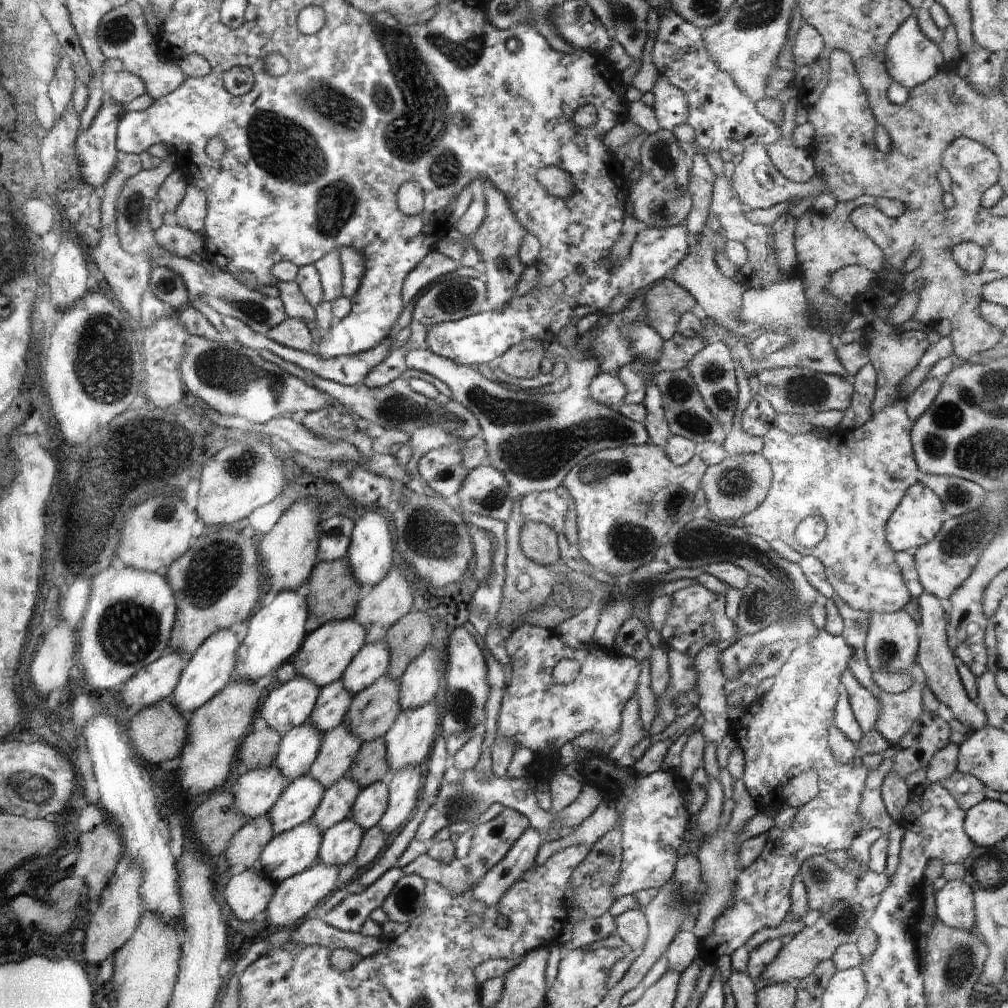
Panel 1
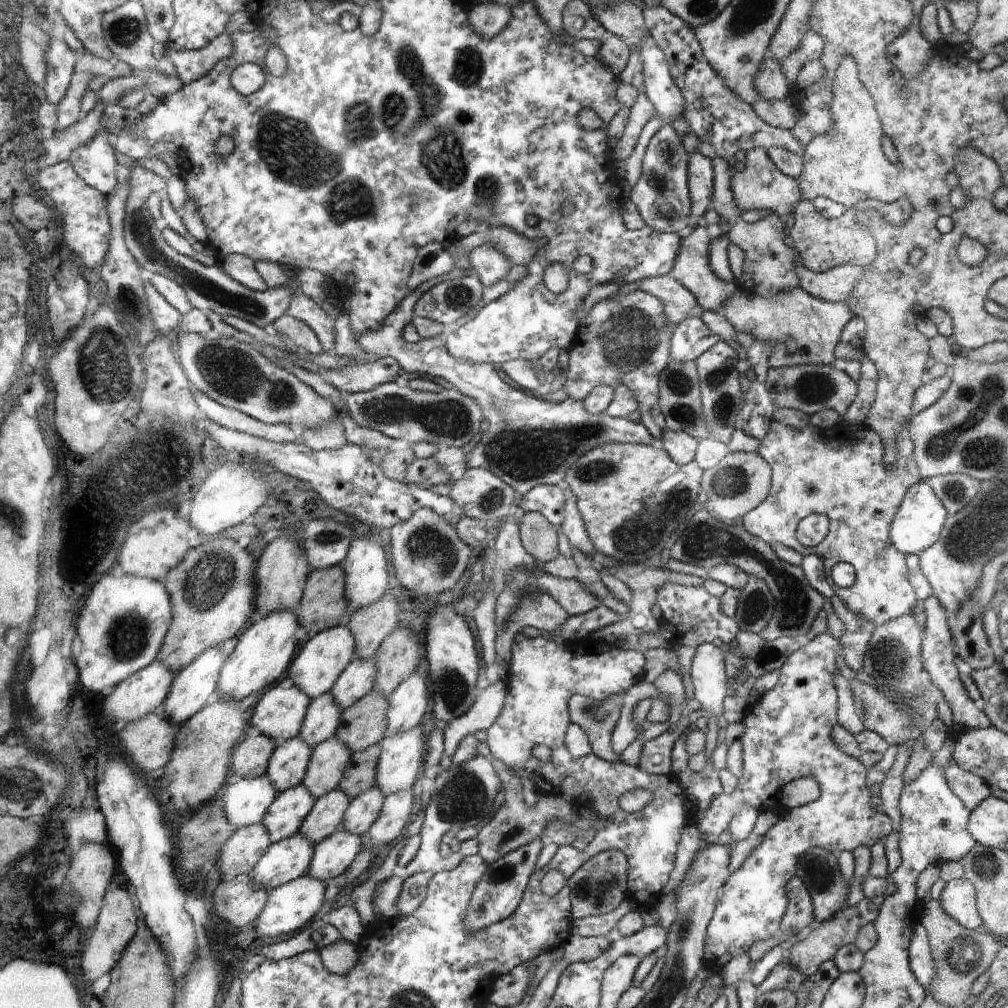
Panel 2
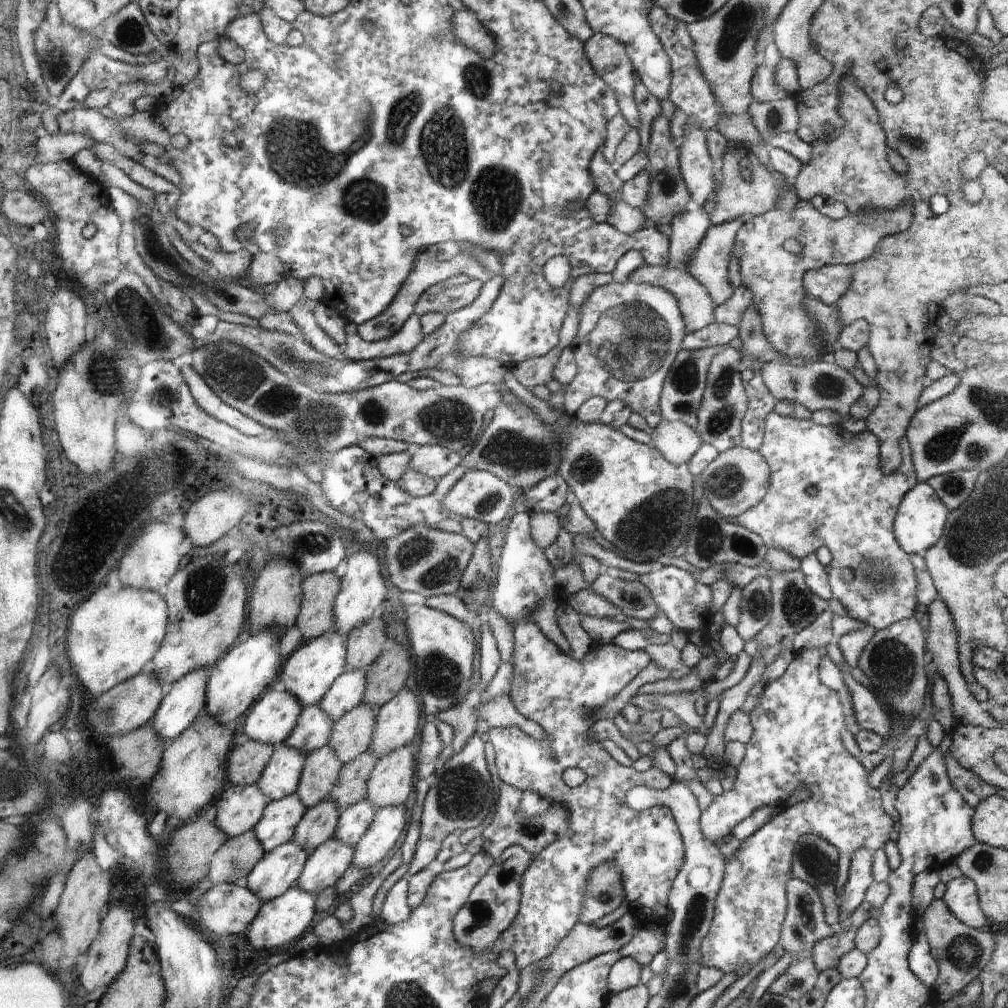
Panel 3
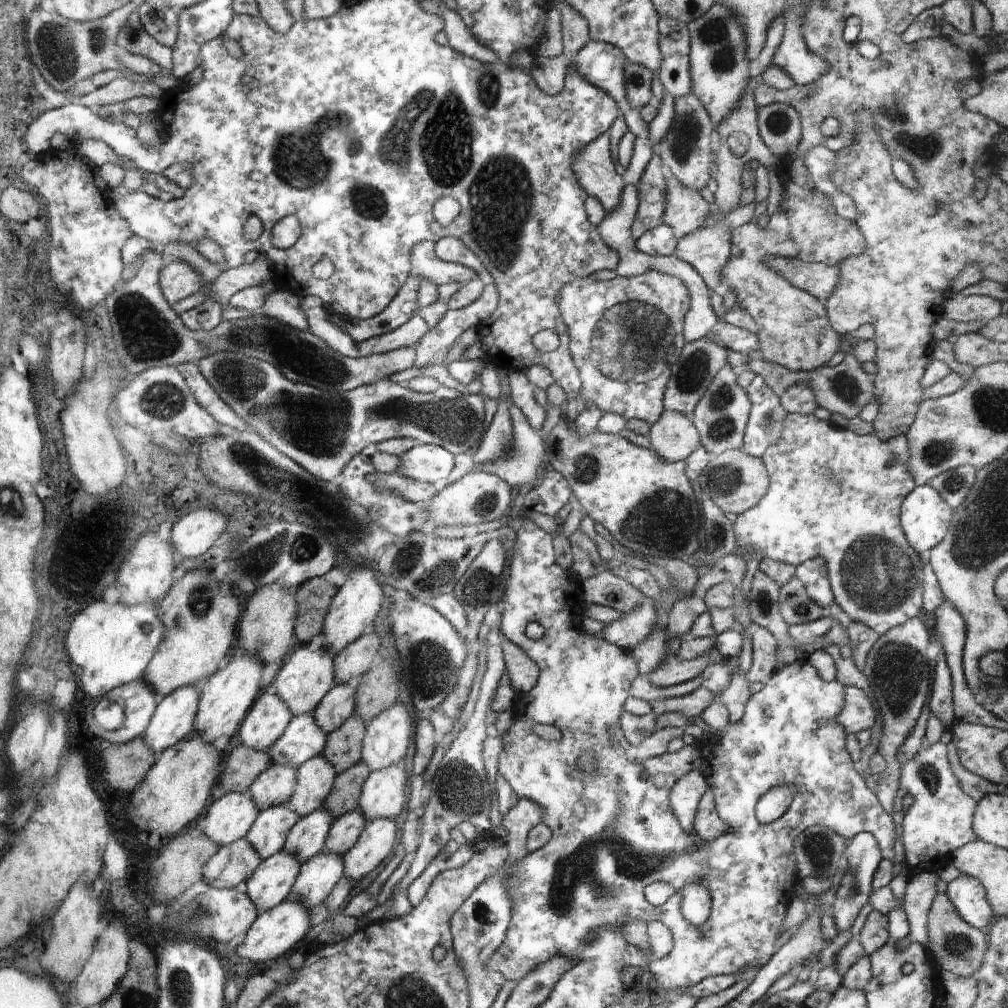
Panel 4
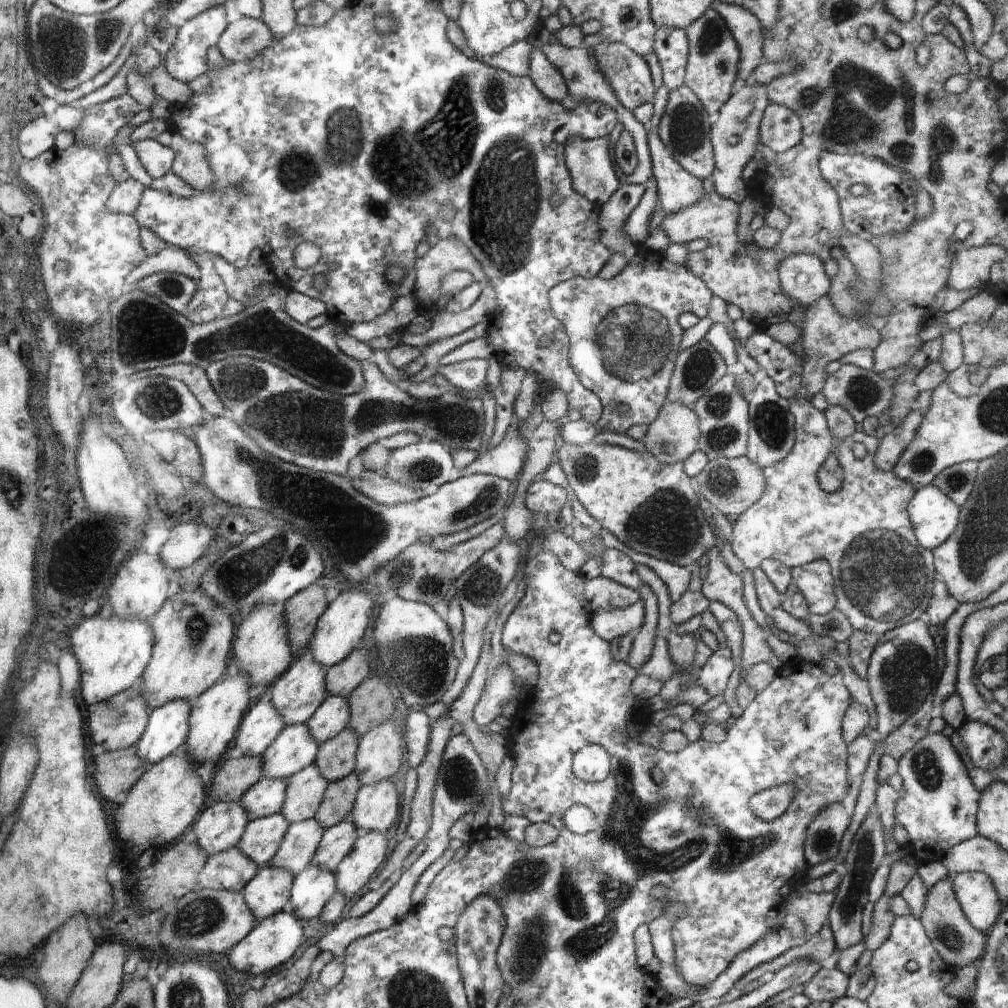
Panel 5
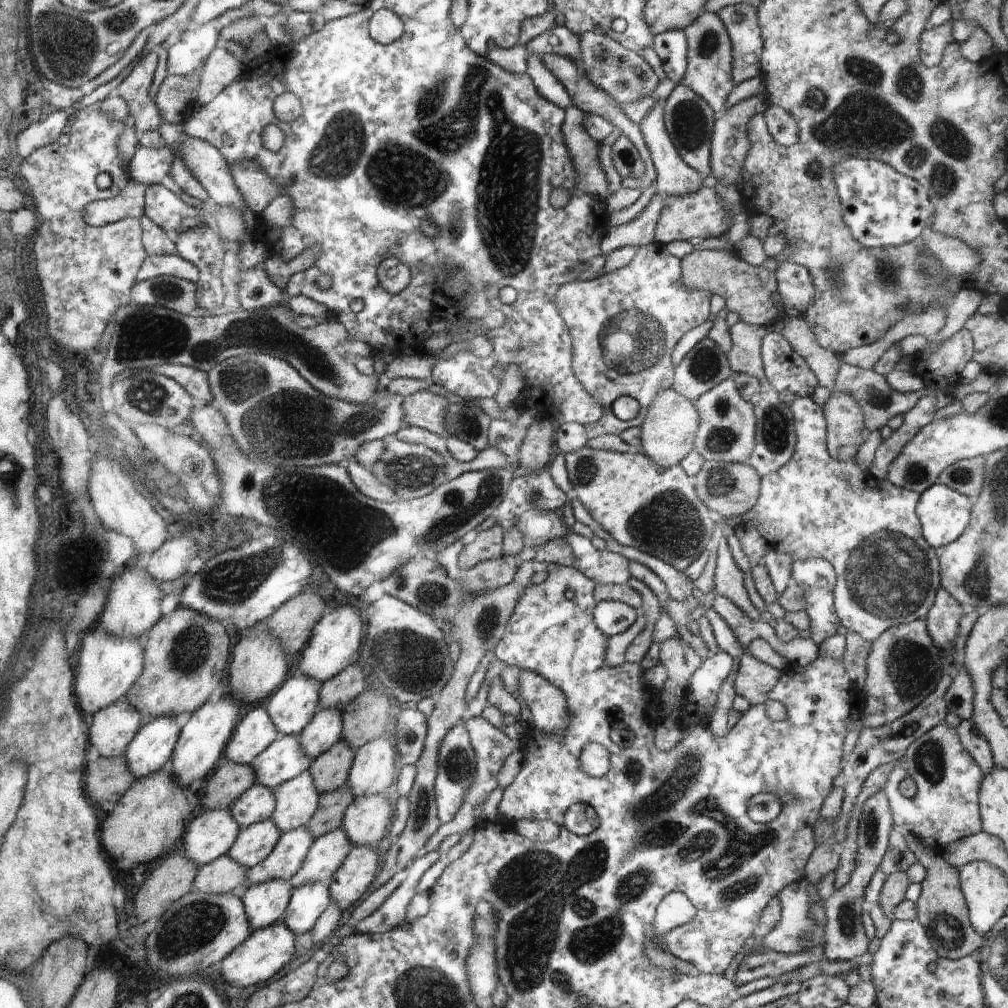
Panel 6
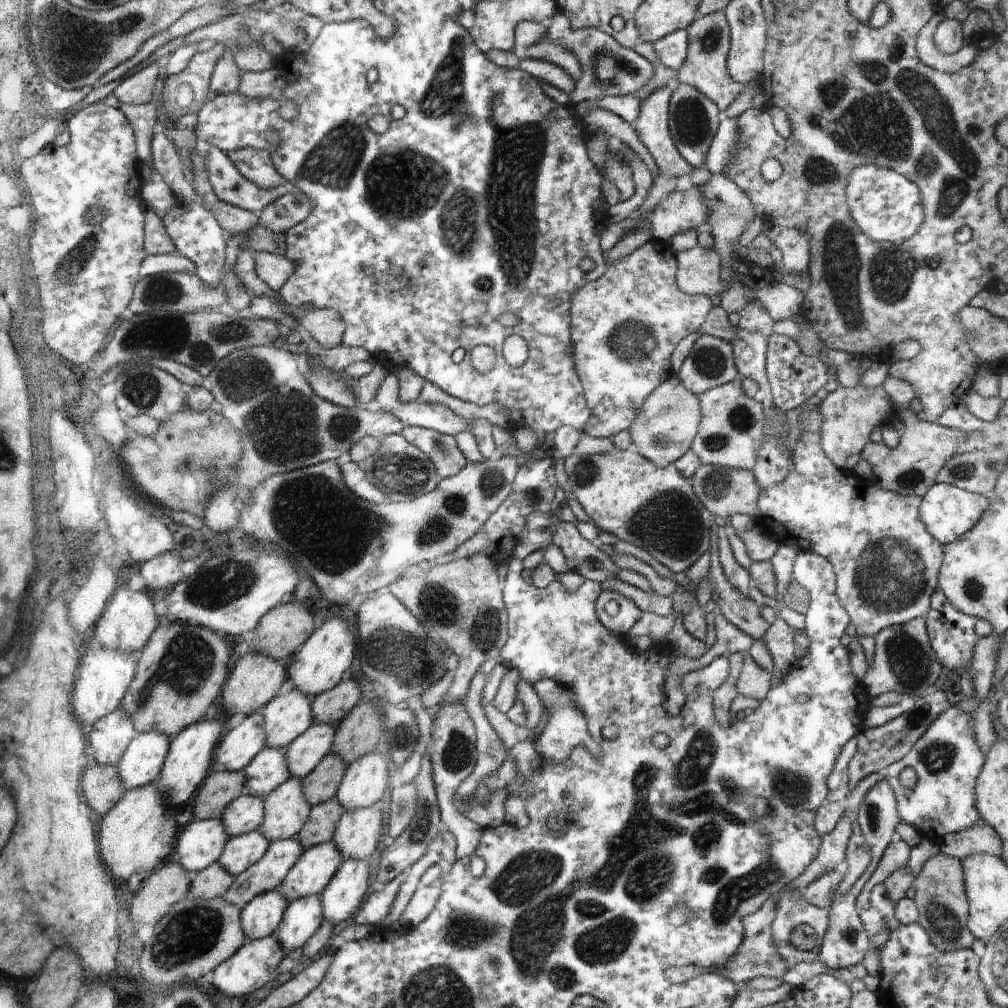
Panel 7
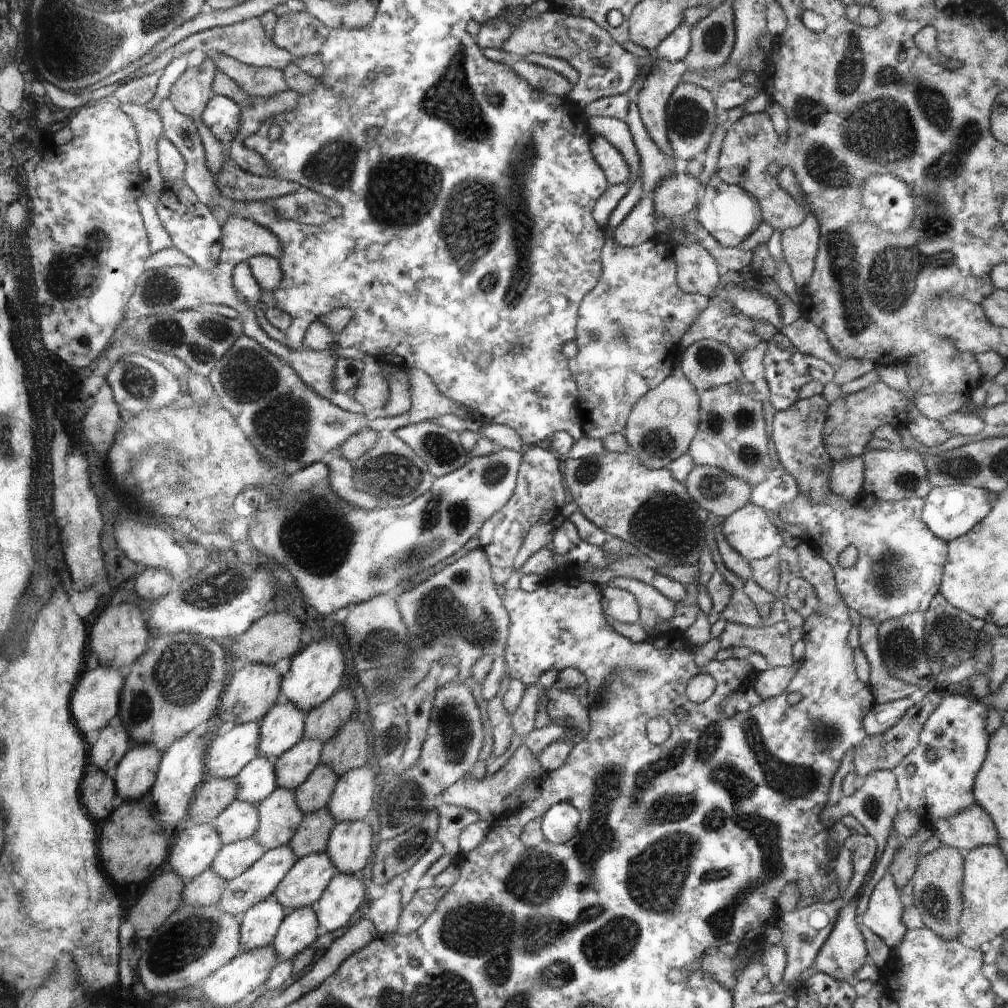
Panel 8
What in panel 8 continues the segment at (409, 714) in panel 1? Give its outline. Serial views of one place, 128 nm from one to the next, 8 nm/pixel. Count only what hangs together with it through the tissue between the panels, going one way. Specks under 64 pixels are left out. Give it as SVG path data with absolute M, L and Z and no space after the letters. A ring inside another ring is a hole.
M337 822L326 852L337 872L353 874L362 870L374 852L374 832L366 822Z

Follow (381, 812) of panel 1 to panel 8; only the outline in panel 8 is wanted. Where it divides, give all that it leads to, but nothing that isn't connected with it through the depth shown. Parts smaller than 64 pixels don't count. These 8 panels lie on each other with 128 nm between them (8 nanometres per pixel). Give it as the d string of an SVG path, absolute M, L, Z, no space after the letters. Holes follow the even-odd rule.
M326 851L309 854L298 859L298 866L290 869L290 878L277 886L278 894L272 894L272 898L286 914L304 907L313 908L336 874L337 867Z

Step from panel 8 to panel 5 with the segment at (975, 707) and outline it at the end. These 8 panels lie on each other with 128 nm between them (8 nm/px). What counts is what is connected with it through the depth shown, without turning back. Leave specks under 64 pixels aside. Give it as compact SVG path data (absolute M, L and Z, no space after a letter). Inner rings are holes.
M942 732L928 734L898 762L897 773L902 778L902 791L895 804L895 820L900 822L908 833L910 841L907 847L909 854L916 861L923 864L942 859L954 846L978 836L977 811L980 809L981 792L974 786L969 768L965 766L958 750L954 750L950 738L944 736Z

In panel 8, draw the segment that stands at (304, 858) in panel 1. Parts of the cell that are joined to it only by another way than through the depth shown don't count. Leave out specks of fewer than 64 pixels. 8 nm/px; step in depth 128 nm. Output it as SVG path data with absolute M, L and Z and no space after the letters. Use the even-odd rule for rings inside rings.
M272 897L246 910L241 922L241 952L266 948L284 921L285 910Z

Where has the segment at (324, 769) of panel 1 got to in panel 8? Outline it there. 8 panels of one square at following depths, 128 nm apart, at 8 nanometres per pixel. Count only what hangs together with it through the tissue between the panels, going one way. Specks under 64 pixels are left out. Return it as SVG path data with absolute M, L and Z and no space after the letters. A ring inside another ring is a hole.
M276 788L256 807L260 825L253 837L265 851L288 845L304 820L293 790Z

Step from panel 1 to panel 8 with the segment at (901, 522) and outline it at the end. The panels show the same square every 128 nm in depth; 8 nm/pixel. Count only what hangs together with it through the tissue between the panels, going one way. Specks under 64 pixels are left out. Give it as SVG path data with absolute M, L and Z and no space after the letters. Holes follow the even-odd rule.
M956 485L933 487L932 492L925 498L925 506L922 509L922 518L926 526L938 538L949 543L958 537L964 536L970 529L984 521L993 506L997 504L998 493L982 488L982 486Z

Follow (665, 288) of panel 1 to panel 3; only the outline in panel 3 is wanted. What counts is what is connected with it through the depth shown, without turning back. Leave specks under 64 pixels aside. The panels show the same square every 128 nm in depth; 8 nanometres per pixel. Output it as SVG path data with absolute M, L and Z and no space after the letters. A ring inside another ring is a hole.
M642 264L632 271L628 280L638 283L654 284L666 288L678 298L681 313L685 319L685 329L688 332L702 330L715 322L713 299L708 288L686 269L667 266Z

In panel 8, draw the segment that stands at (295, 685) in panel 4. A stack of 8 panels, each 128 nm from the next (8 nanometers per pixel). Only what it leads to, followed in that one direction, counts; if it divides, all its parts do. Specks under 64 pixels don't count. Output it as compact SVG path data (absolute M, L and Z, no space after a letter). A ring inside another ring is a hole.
M278 702L260 722L258 756L274 764L296 746L304 738L305 716L292 702Z

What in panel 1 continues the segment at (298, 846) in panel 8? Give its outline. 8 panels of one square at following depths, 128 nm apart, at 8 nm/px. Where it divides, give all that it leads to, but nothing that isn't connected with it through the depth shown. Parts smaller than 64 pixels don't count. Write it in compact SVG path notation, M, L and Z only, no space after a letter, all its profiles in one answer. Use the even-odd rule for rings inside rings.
M385 737L362 743L361 750L346 776L357 782L361 789L373 785L374 782L387 780L391 773L387 753Z

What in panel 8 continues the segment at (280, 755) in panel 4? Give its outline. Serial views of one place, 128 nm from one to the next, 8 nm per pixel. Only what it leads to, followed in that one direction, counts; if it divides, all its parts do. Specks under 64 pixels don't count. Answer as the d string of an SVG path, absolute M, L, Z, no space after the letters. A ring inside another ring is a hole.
M257 756L235 778L237 799L257 806L277 788L277 771L266 758Z

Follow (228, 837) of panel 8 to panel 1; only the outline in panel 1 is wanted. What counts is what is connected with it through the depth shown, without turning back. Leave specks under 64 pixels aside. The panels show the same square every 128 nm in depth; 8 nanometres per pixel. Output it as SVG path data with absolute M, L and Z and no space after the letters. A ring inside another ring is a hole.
M309 721L281 735L280 752L273 764L288 782L304 776L312 768L321 750L321 736Z

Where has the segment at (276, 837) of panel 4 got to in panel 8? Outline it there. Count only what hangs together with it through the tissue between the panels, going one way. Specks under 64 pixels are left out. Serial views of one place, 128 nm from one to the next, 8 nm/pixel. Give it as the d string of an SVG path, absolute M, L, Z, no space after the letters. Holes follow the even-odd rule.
M247 838L222 848L213 869L226 880L234 880L240 874L256 865L265 850L256 842L256 838Z

